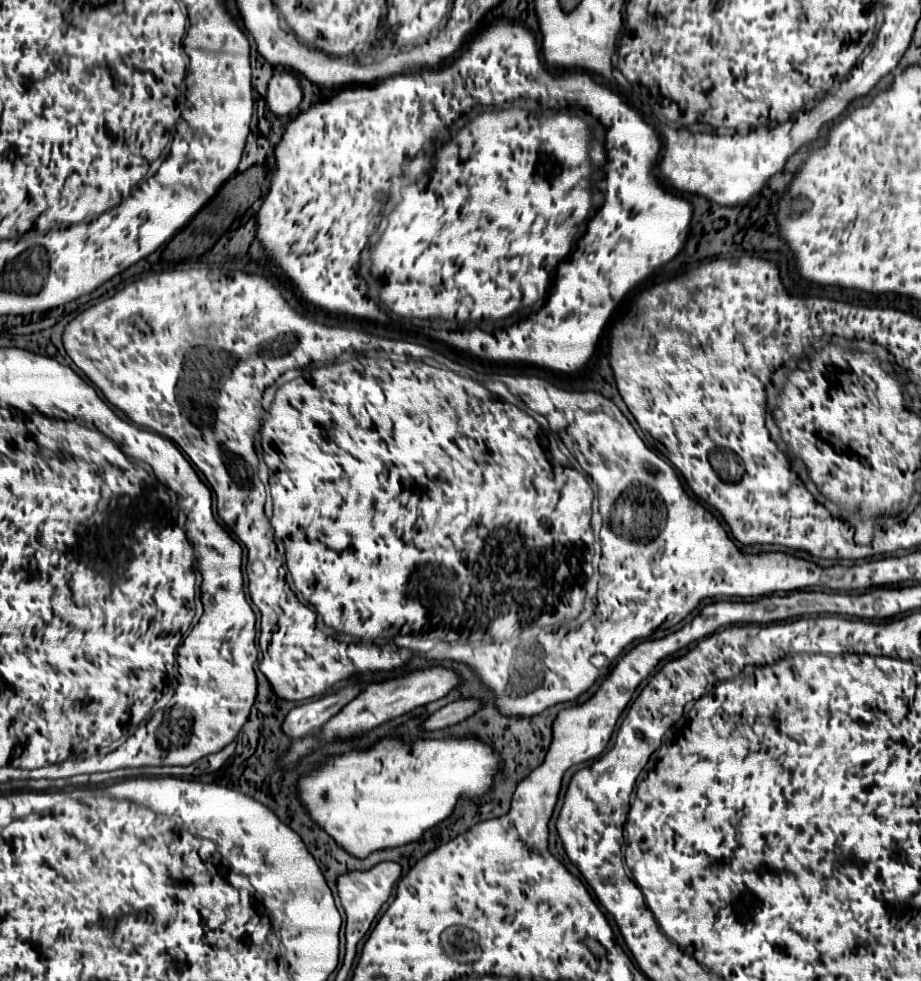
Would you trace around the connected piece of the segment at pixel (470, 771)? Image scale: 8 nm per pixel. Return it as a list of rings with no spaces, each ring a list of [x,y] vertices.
[[[446,737],[446,739],[420,739],[416,745],[384,739],[366,751],[348,751],[342,757],[332,757],[324,767],[302,777],[298,783],[300,799],[310,817],[350,855],[364,859],[384,847],[398,847],[418,841],[422,833],[444,821],[460,795],[480,797],[494,783],[500,761],[494,749],[474,737]]]

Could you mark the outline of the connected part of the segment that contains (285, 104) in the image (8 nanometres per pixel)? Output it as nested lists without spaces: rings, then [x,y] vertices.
[[[282,69],[276,73],[268,85],[266,105],[276,117],[288,117],[298,111],[302,103],[302,89],[292,71]]]

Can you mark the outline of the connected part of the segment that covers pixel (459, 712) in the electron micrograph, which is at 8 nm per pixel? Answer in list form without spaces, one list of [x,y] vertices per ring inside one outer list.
[[[460,699],[460,701],[454,701],[438,711],[434,711],[422,725],[420,725],[420,731],[440,731],[444,727],[450,727],[450,725],[456,725],[460,723],[462,719],[470,717],[474,711],[478,711],[482,705],[476,701],[476,699]]]

